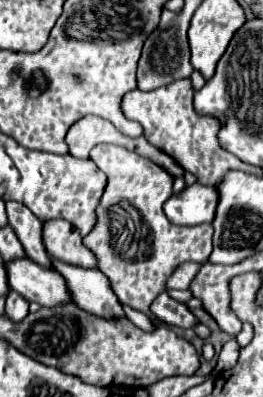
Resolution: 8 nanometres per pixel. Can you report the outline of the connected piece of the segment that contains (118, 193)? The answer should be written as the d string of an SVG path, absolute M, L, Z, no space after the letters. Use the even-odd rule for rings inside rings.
M98 144L91 150L90 159L108 176L108 184L102 204L96 208L96 226L84 236L84 246L96 254L100 262L98 270L110 278L122 304L166 326L150 312L150 304L158 294L168 290L166 282L180 264L208 260L212 252L212 224L174 226L166 218L164 202L172 196L174 178L154 162L112 144ZM132 246L138 252L130 252Z

